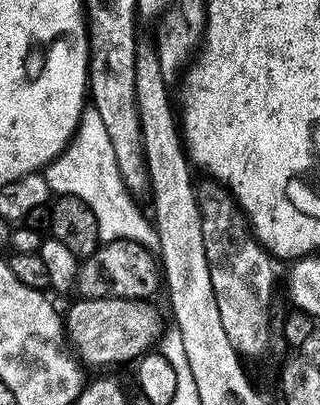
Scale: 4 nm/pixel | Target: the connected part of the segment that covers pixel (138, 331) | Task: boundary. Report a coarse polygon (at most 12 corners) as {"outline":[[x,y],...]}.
{"outline":[[79,298],[64,335],[85,366],[136,361],[163,334],[147,300]]}

